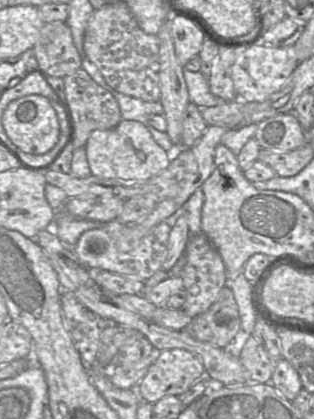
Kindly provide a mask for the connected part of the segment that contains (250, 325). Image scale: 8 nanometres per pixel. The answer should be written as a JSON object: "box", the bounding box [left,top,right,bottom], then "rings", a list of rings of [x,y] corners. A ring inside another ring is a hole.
{"box":[226,273,257,336],"rings":[[[241,273],[235,278],[228,278],[226,285],[232,290],[238,306],[242,336],[251,335],[257,320],[253,307],[253,283]]]}

